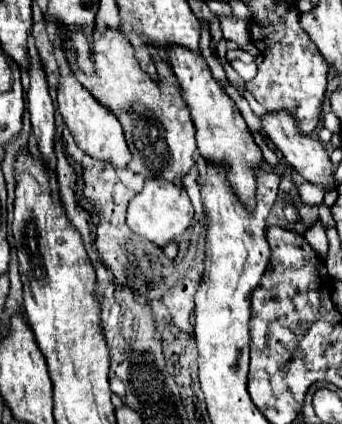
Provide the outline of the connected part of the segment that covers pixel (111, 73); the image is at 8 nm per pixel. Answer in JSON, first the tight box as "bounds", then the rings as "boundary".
{"bounds":[60,25,196,185],"boundary":[[[66,25],[60,27],[66,59],[70,61],[70,67],[78,83],[82,83],[94,95],[94,99],[98,99],[98,103],[110,109],[120,121],[126,143],[132,153],[132,161],[128,169],[144,177],[164,177],[180,185],[180,179],[184,177],[184,173],[190,167],[194,167],[192,157],[196,151],[196,129],[190,119],[190,111],[186,103],[182,103],[180,99],[178,83],[174,79],[170,65],[158,55],[156,47],[150,47],[150,57],[158,73],[158,79],[152,79],[146,71],[142,71],[138,59],[134,57],[132,45],[122,37],[120,29],[106,27],[102,33],[98,29],[92,31],[90,53],[94,63],[94,75],[86,75],[76,65],[76,53],[70,41],[70,35],[74,31],[76,31],[74,27],[66,27]]]}

